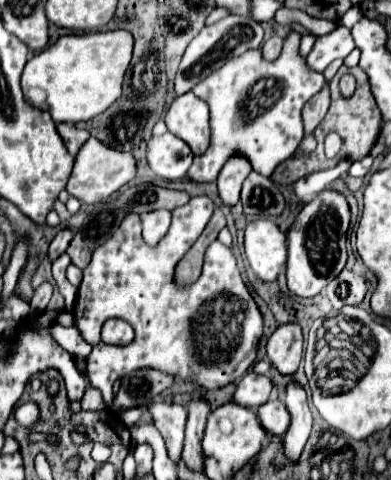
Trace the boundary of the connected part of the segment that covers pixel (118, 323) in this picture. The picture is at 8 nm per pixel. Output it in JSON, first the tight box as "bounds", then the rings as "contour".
{"bounds":[102,318,134,344],"contour":[[[110,318],[102,326],[102,342],[104,344],[130,344],[132,338],[134,338],[132,326],[120,318]]]}

